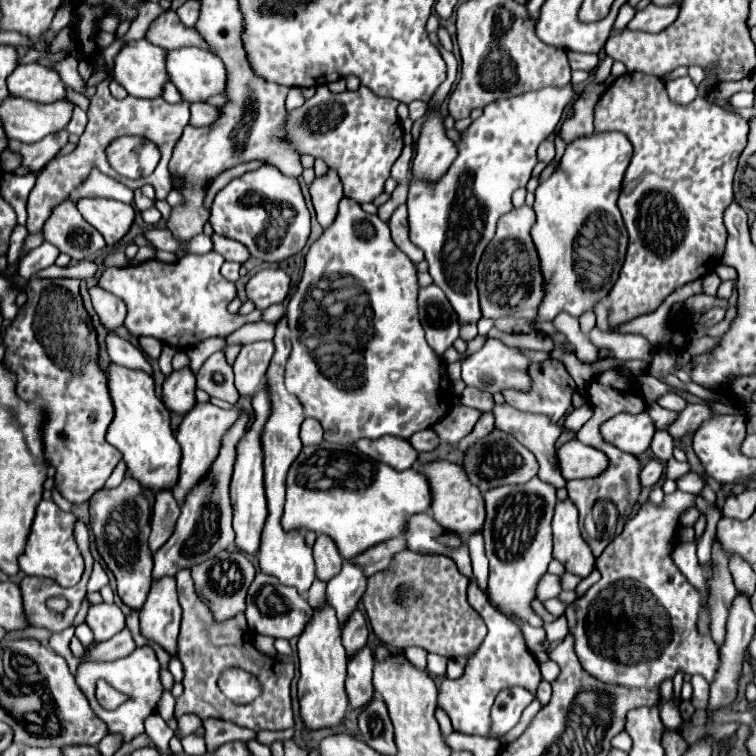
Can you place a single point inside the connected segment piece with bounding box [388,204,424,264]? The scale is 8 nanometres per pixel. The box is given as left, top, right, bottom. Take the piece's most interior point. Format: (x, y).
(398, 223)

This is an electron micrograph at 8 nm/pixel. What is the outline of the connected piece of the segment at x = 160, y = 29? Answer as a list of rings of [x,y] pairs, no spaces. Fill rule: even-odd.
[[[166,10],[156,20],[152,20],[144,38],[150,44],[166,50],[182,46],[206,48],[206,44],[202,44],[202,38],[198,36],[198,32],[194,32],[194,28],[182,28],[182,22],[178,20],[174,10]]]

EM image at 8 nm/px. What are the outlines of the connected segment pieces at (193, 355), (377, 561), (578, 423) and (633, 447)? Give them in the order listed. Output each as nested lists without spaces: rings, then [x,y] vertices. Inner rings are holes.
[[[212,337],[196,346],[190,346],[186,354],[190,359],[190,369],[194,374],[198,373],[202,364],[216,351],[223,350],[226,346],[226,337]]]
[[[396,536],[392,540],[376,544],[374,548],[368,548],[366,552],[354,556],[354,560],[350,560],[350,562],[356,564],[358,568],[362,568],[362,572],[366,576],[372,576],[374,572],[382,572],[382,568],[386,568],[386,564],[390,564],[390,556],[394,556],[394,552],[400,552],[402,548],[406,548],[406,542],[402,540],[402,536]]]
[[[590,405],[582,406],[574,409],[565,419],[564,425],[574,431],[578,432],[580,428],[592,417],[593,410]]]
[[[620,412],[600,426],[600,434],[604,442],[614,444],[622,452],[630,452],[634,456],[646,452],[650,448],[652,436],[656,428],[652,418],[646,412],[640,414],[628,414]]]

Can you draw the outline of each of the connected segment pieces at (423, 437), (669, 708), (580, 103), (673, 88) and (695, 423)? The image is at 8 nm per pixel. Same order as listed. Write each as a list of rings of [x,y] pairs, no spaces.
[[[430,428],[412,434],[408,438],[408,442],[412,444],[412,448],[416,448],[416,452],[430,452],[430,450],[434,450],[440,444],[438,436],[434,436],[434,432],[430,432]]]
[[[668,700],[666,704],[660,706],[660,718],[662,718],[662,722],[664,722],[664,727],[669,728],[675,735],[684,740],[684,738],[680,736],[680,732],[678,732],[678,726],[680,726],[680,722],[682,722],[680,710],[678,710],[678,706],[674,706],[672,700]]]
[[[586,84],[582,94],[574,102],[574,116],[560,124],[560,132],[566,142],[572,142],[578,136],[586,136],[594,130],[594,106],[604,90],[604,84]]]
[[[690,76],[666,82],[666,90],[668,90],[668,96],[678,104],[690,104],[698,96],[698,88],[690,80]]]
[[[688,404],[682,412],[678,412],[678,418],[668,426],[668,432],[674,434],[676,438],[682,436],[682,432],[694,434],[698,430],[698,426],[702,424],[702,420],[706,420],[710,416],[712,416],[712,412],[706,404]]]

